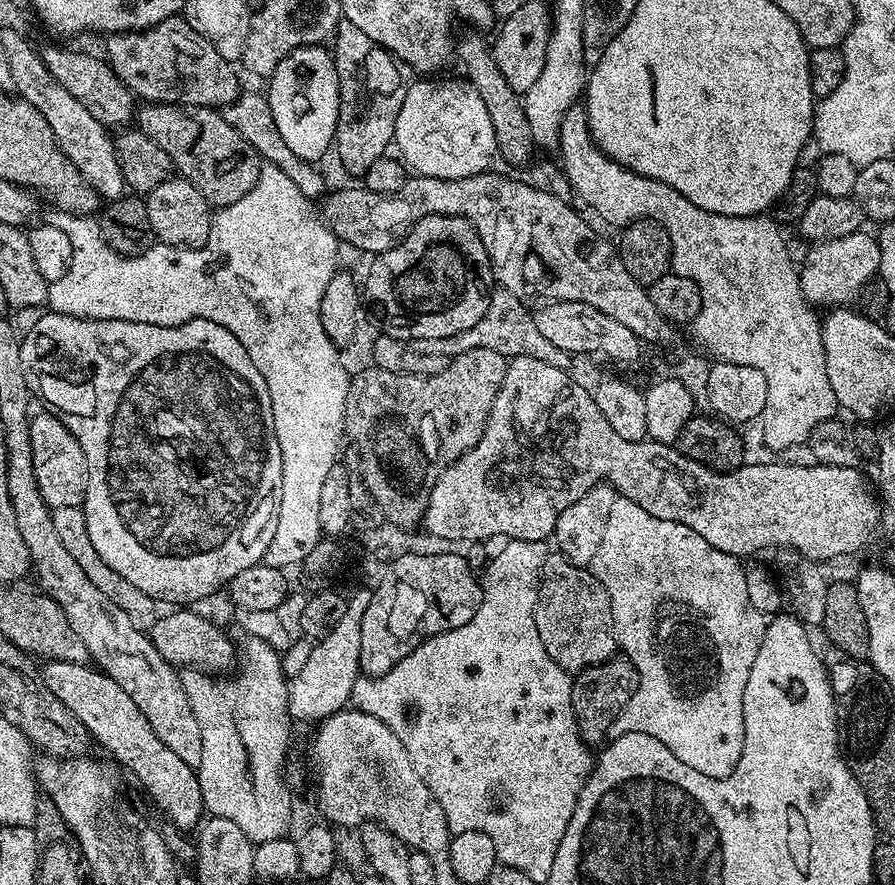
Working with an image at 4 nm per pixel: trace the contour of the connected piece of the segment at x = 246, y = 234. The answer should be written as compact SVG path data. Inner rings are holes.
M265 163L260 169L260 177L255 186L252 187L250 192L246 194L244 198L238 198L238 202L234 202L230 206L219 209L213 215L212 225L210 226L210 238L200 248L172 248L168 244L162 244L159 242L153 243L152 247L148 248L145 252L141 252L139 256L119 256L109 244L107 244L102 238L100 233L99 223L92 216L79 216L78 214L70 214L69 212L61 212L59 210L49 211L49 216L46 216L47 223L52 224L58 230L62 230L62 234L66 234L66 238L72 240L72 265L66 270L66 274L62 274L62 278L51 281L48 286L48 299L46 301L47 307L51 311L58 314L66 314L67 316L77 316L83 320L125 320L126 322L146 322L147 324L153 324L154 326L178 326L179 324L185 324L191 320L209 320L210 322L218 322L218 326L226 326L226 330L230 330L230 334L234 334L234 338L238 338L238 342L242 342L242 347L245 348L246 354L250 354L250 362L254 362L254 366L258 366L258 374L262 374L262 378L266 378L266 390L270 394L270 402L272 403L272 435L276 437L278 442L278 450L282 450L282 490L280 491L280 505L278 506L278 522L276 523L276 529L274 530L274 538L270 538L270 546L266 550L266 554L263 558L263 563L274 566L281 570L288 570L291 564L303 565L307 558L307 555L314 550L317 543L322 539L322 533L320 531L320 523L318 522L318 497L320 491L322 491L322 482L326 479L326 474L330 474L333 464L337 463L338 457L336 456L340 452L340 440L342 444L342 437L344 436L344 407L346 406L346 398L348 397L348 385L350 383L350 372L344 369L344 364L340 361L337 345L333 344L332 340L326 334L326 330L322 326L322 318L320 317L320 303L322 302L322 294L326 290L326 286L330 286L330 278L338 271L338 264L336 264L336 247L338 247L338 241L336 235L332 233L331 227L321 217L312 210L313 201L302 194L302 190L298 186L294 186L294 182L290 182L290 178L284 172L280 172L273 164Z

